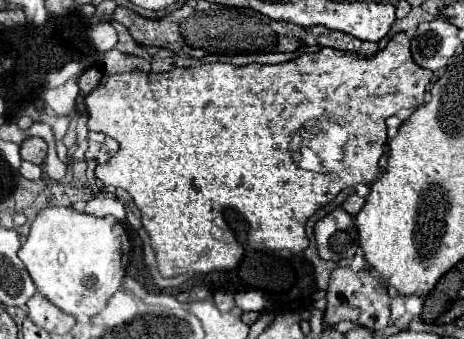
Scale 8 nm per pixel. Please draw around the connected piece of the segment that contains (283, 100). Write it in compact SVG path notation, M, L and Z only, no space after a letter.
M396 33L388 45L378 51L372 57L362 57L346 51L338 51L332 47L322 47L316 53L304 53L298 55L292 61L278 63L278 65L228 65L228 63L206 63L198 67L174 67L172 71L166 73L142 73L142 71L130 71L122 75L110 77L110 81L104 87L94 89L86 97L86 113L88 113L88 129L90 131L102 131L104 135L112 137L118 141L120 149L114 153L114 157L108 159L108 163L98 165L94 169L96 177L108 187L122 187L126 189L136 207L140 209L142 215L142 227L150 235L150 245L156 253L158 261L158 271L162 277L176 277L182 273L210 273L210 271L220 271L220 269L232 269L238 265L234 261L234 251L240 251L238 261L242 259L242 245L234 239L234 233L230 231L226 223L226 209L236 209L238 213L248 213L252 227L252 241L262 241L266 245L266 251L275 252L289 250L292 253L303 252L308 247L308 239L304 235L304 225L312 213L316 213L320 207L330 203L342 189L354 187L356 183L372 183L378 173L378 159L384 155L384 143L386 143L386 119L396 115L400 109L408 109L423 104L423 98L433 77L433 72L422 69L414 63L410 55L410 37L406 33Z

